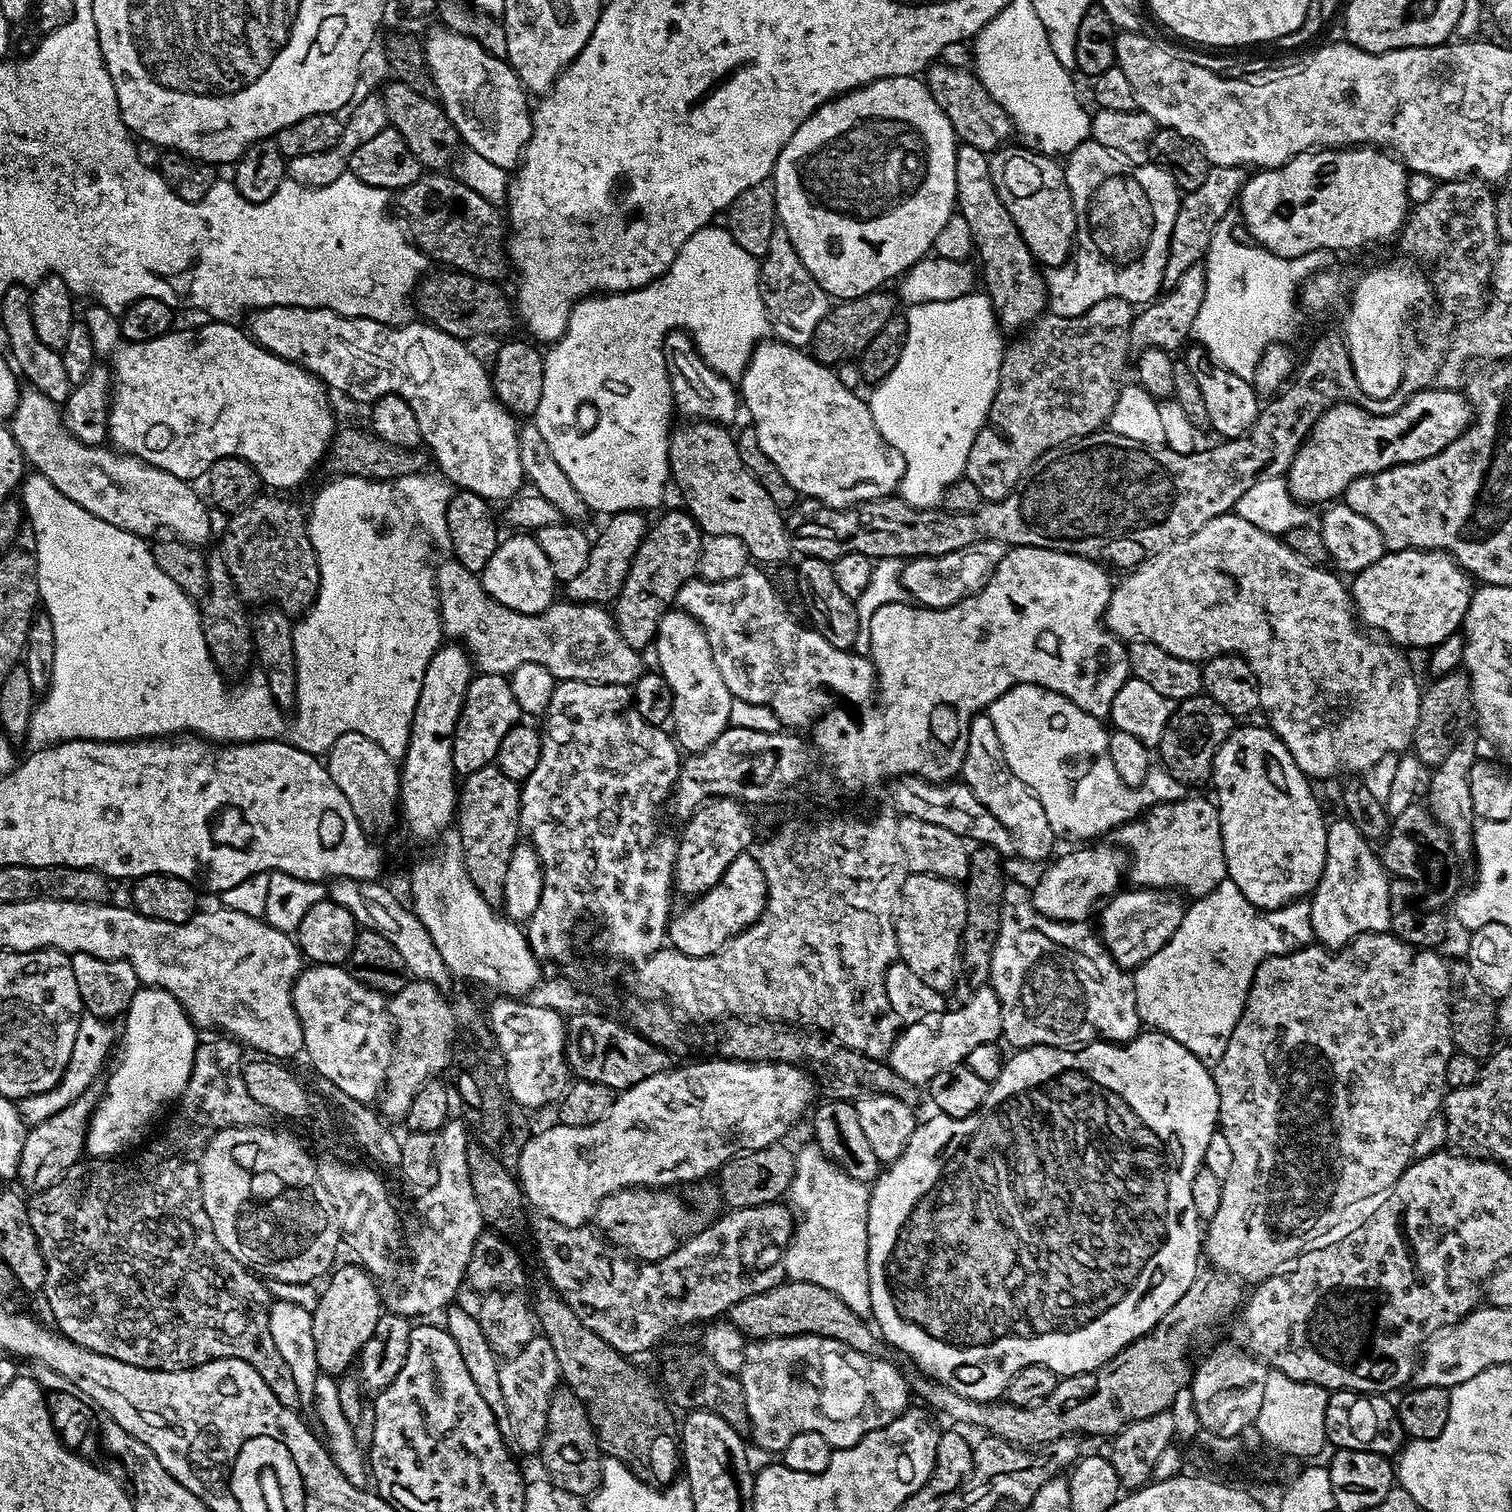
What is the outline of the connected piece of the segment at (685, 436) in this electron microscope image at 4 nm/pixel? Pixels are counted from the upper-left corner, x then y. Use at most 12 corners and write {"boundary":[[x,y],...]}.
{"boundary":[[711,420],[668,438],[671,479],[708,536],[793,555],[782,509]]}

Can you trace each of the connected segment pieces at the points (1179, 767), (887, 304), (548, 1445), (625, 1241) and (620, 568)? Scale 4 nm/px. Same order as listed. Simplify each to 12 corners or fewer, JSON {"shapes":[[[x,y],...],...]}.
{"shapes":[[[1214,698],[1172,708],[1159,763],[1178,782],[1207,785],[1234,718]],[[888,290],[833,303],[814,330],[821,364],[855,361],[897,311]],[[548,1412],[538,1453],[561,1493],[591,1497],[602,1449],[587,1416]],[[672,1192],[606,1199],[595,1227],[633,1258],[680,1247],[689,1205]],[[645,513],[607,517],[578,578],[573,604],[608,606],[648,533]]]}

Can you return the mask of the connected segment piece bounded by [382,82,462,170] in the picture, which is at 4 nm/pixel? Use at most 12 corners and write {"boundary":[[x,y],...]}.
{"boundary":[[391,82],[388,123],[421,169],[444,170],[462,148],[433,97]]}

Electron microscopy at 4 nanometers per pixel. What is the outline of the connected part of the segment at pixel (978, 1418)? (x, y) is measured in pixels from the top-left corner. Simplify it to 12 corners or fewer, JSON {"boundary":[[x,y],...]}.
{"boundary":[[1219,1270],[1104,1367],[1038,1406],[962,1398],[923,1374],[933,1408],[1017,1446],[1115,1437],[1173,1407],[1192,1347],[1243,1305]]}

